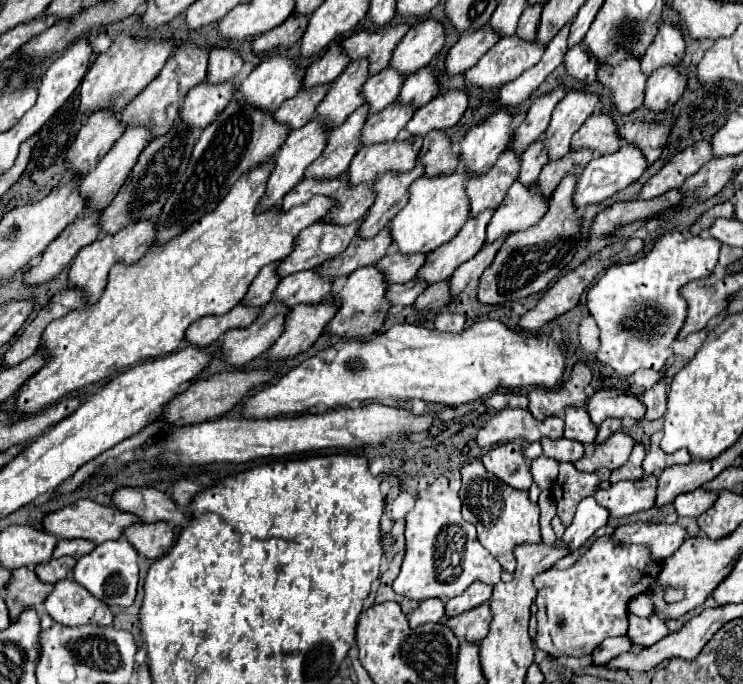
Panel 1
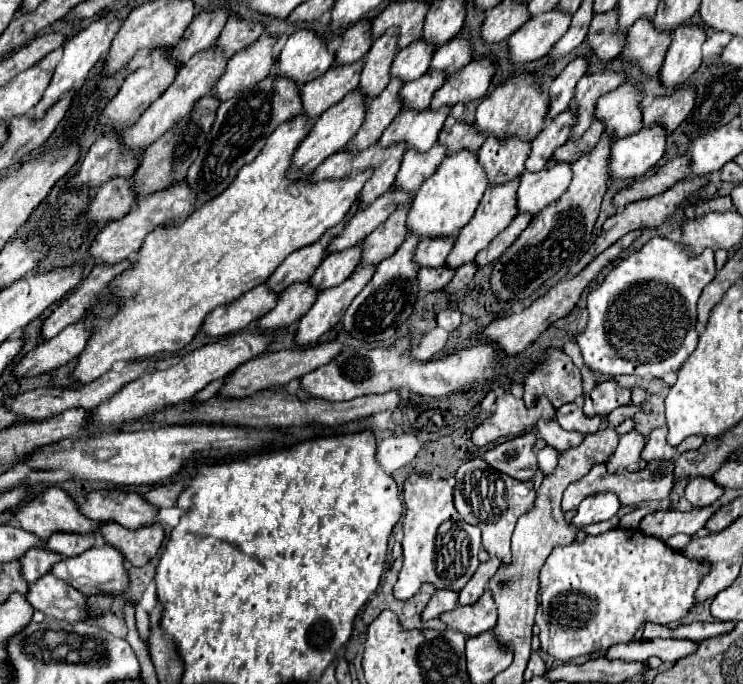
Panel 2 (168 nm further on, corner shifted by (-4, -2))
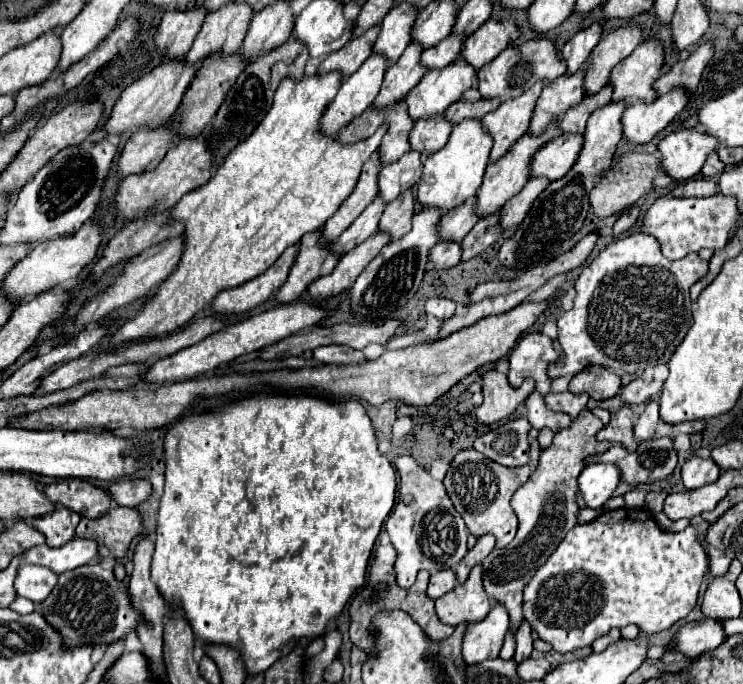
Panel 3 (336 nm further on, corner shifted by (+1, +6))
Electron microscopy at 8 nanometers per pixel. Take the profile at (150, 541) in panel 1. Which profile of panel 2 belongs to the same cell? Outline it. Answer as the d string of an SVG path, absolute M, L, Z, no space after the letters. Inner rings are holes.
M106 522L100 526L98 534L104 542L124 556L132 566L144 566L150 562L164 540L164 530L160 524L148 524L138 530L128 530L116 522Z

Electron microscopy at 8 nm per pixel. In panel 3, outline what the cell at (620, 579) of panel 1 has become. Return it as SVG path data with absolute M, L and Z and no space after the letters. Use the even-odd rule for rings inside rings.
M619 508L603 512L589 524L577 524L567 532L557 550L525 586L523 616L539 638L557 652L591 646L611 628L625 628L627 624L639 624L641 632L661 632L695 608L705 572L707 554L693 526L683 532L663 532L651 512Z

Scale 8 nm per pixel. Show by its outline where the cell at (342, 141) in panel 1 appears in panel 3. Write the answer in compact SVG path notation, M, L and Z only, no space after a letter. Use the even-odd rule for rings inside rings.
M411 42L409 48L399 58L399 62L387 68L379 96L373 102L375 110L383 110L387 106L397 104L421 80L421 76L425 74L425 68L419 64L419 56L421 56L419 44Z

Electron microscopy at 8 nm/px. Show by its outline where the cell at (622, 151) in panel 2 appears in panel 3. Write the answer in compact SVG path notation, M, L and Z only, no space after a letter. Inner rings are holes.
M673 90L651 104L627 106L623 114L623 138L631 144L649 144L685 108L687 100L689 96L683 90Z

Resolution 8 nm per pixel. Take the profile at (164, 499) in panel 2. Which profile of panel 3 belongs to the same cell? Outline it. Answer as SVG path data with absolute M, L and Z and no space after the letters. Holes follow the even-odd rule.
M125 478L121 482L115 482L109 488L113 500L119 506L129 506L129 508L137 508L139 504L143 504L145 500L151 498L153 494L153 486L149 480L145 478Z

